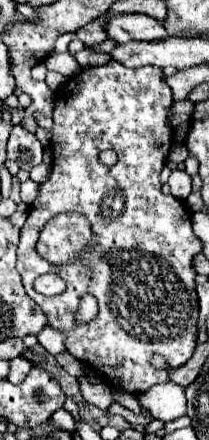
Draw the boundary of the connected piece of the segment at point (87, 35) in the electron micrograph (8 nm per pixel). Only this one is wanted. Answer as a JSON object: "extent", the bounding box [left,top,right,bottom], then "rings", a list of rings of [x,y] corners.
{"extent":[77,19,107,47],"rings":[[[99,19],[91,21],[91,23],[87,25],[87,29],[79,29],[79,31],[77,31],[77,39],[83,41],[87,47],[93,47],[93,45],[103,43],[103,41],[107,39],[107,33],[105,33],[105,29],[103,29],[101,23],[103,23],[103,21],[99,21]]]}

